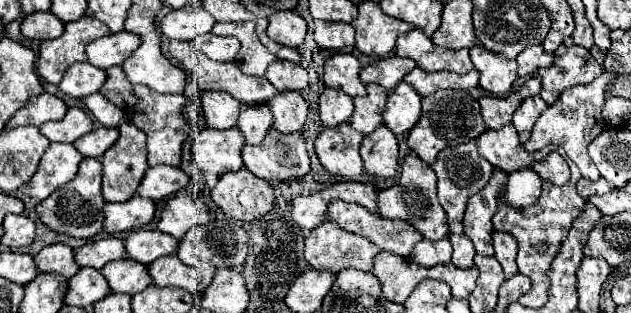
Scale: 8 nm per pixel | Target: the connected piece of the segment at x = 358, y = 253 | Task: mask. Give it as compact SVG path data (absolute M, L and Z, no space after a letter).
M325 221L323 225L319 225L317 229L313 229L309 233L309 237L305 239L305 259L313 269L327 269L333 273L339 273L343 269L359 269L359 271L371 271L373 269L373 259L381 249L371 243L369 239L355 235L351 231L341 229L335 221Z

